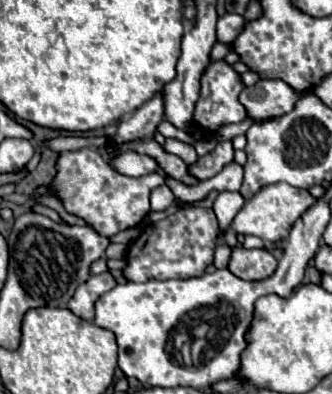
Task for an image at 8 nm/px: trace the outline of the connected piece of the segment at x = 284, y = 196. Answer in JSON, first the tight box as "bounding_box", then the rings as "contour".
{"bounding_box":[231,183,315,243],"contour":[[[273,183],[263,187],[263,191],[257,191],[251,199],[245,201],[241,211],[231,221],[231,229],[239,235],[255,235],[263,241],[275,243],[289,237],[291,225],[305,213],[307,207],[311,207],[315,197],[307,189],[297,189],[287,183]]]}

